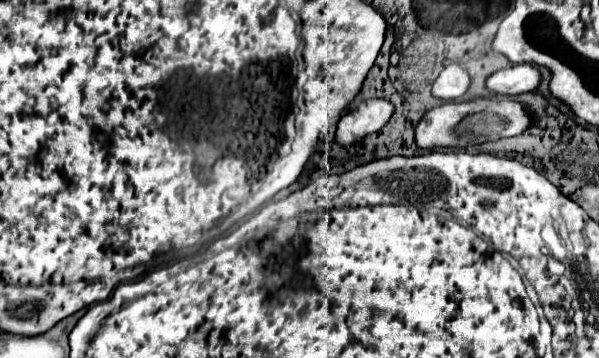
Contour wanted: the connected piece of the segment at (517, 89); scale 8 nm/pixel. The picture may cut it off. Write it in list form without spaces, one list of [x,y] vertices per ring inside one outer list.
[[[513,65],[495,71],[487,77],[487,89],[497,95],[519,95],[535,91],[539,85],[539,71],[533,65]]]

